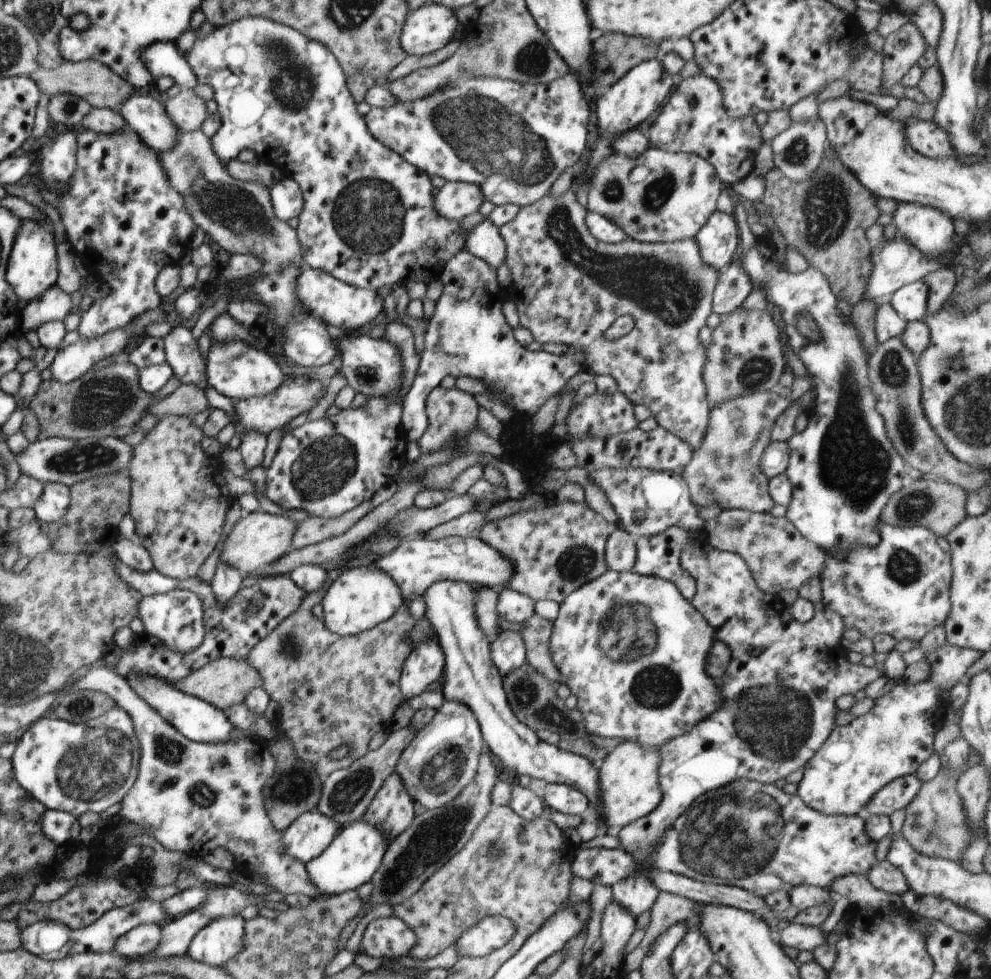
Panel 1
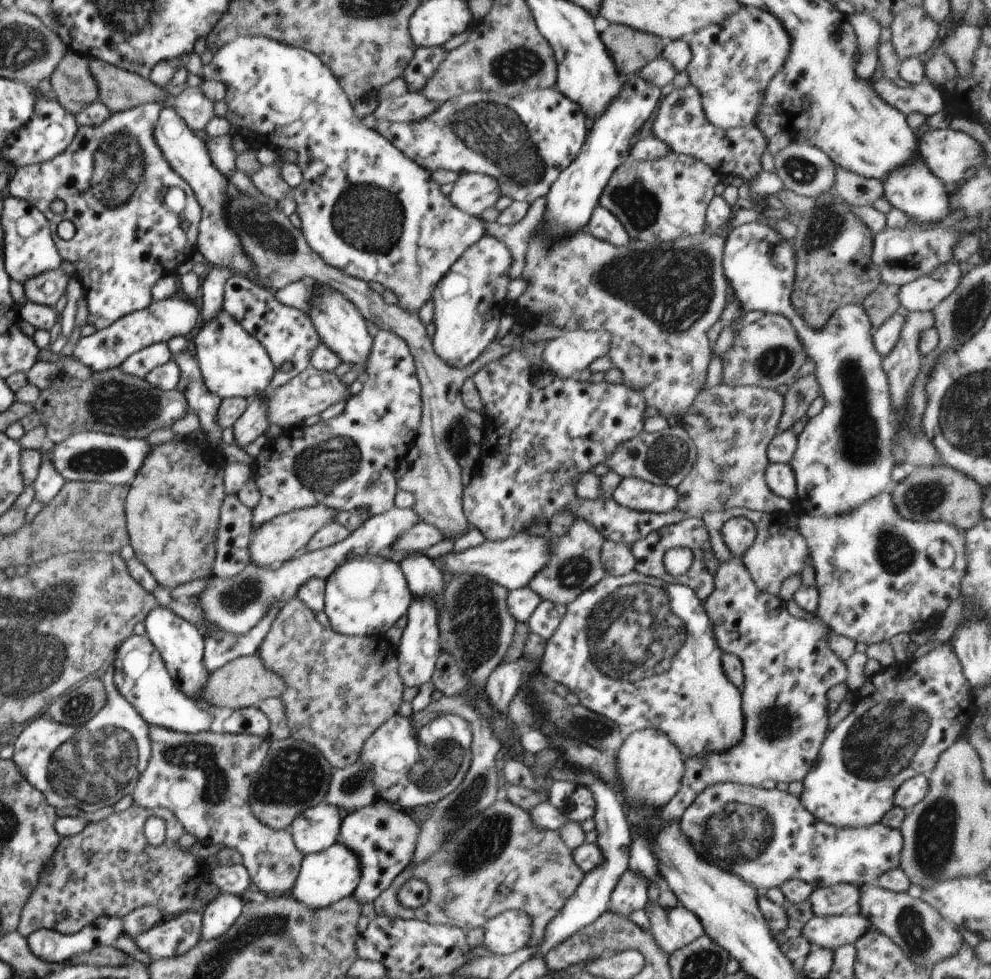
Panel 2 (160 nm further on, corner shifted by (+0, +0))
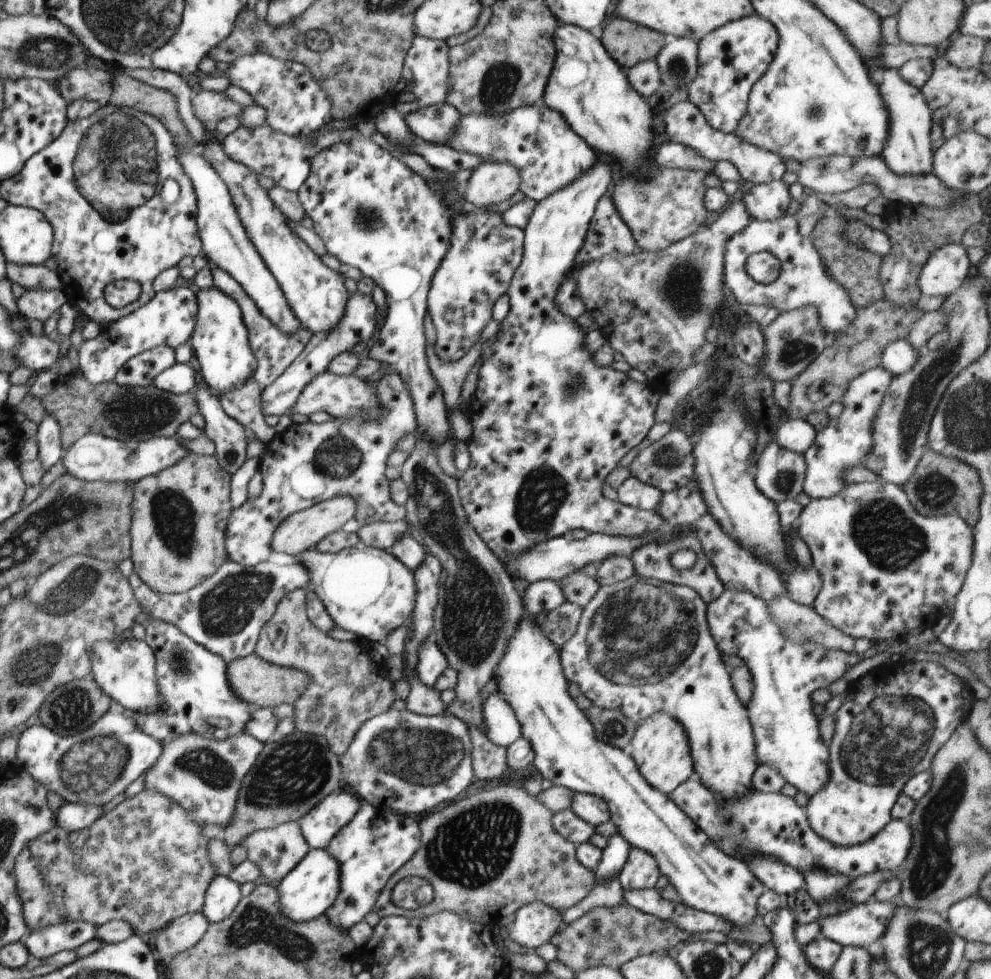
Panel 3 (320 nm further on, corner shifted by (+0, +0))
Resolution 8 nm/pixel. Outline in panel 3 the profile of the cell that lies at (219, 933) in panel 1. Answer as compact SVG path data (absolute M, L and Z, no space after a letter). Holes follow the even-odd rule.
M217 874L206 889L202 911L215 923L229 917L241 898L240 885L228 875Z

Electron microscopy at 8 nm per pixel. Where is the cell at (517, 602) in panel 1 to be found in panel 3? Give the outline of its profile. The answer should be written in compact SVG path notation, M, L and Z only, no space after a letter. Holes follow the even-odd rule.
M554 579L534 581L522 592L524 609L534 615L540 614L540 612L549 613L564 604L564 601L566 601L566 597L558 581Z

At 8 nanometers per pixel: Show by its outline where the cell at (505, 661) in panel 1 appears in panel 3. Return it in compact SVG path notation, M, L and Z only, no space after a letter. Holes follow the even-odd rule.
M500 692L490 695L483 704L482 725L488 740L499 747L507 748L522 737L521 726L513 708Z

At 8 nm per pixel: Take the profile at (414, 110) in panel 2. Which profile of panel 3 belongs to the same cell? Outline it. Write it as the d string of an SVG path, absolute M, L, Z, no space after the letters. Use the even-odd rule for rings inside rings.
M448 103L430 105L404 117L416 136L437 145L451 142L460 119L460 112Z

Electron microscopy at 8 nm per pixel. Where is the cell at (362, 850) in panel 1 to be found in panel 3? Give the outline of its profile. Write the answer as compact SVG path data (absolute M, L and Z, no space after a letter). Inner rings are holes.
M310 849L308 854L276 884L281 912L292 922L303 923L325 914L340 892L341 868L326 849Z

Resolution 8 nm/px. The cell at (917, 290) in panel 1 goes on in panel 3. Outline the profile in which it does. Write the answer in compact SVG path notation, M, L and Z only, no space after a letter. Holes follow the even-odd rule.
M960 243L937 248L922 267L918 286L924 296L948 296L970 276L971 262Z

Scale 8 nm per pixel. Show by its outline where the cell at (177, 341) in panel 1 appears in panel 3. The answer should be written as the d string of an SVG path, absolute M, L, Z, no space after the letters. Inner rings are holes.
M200 387L194 392L199 413L206 422L205 434L216 446L218 464L232 476L246 462L248 430L224 412L219 395Z

